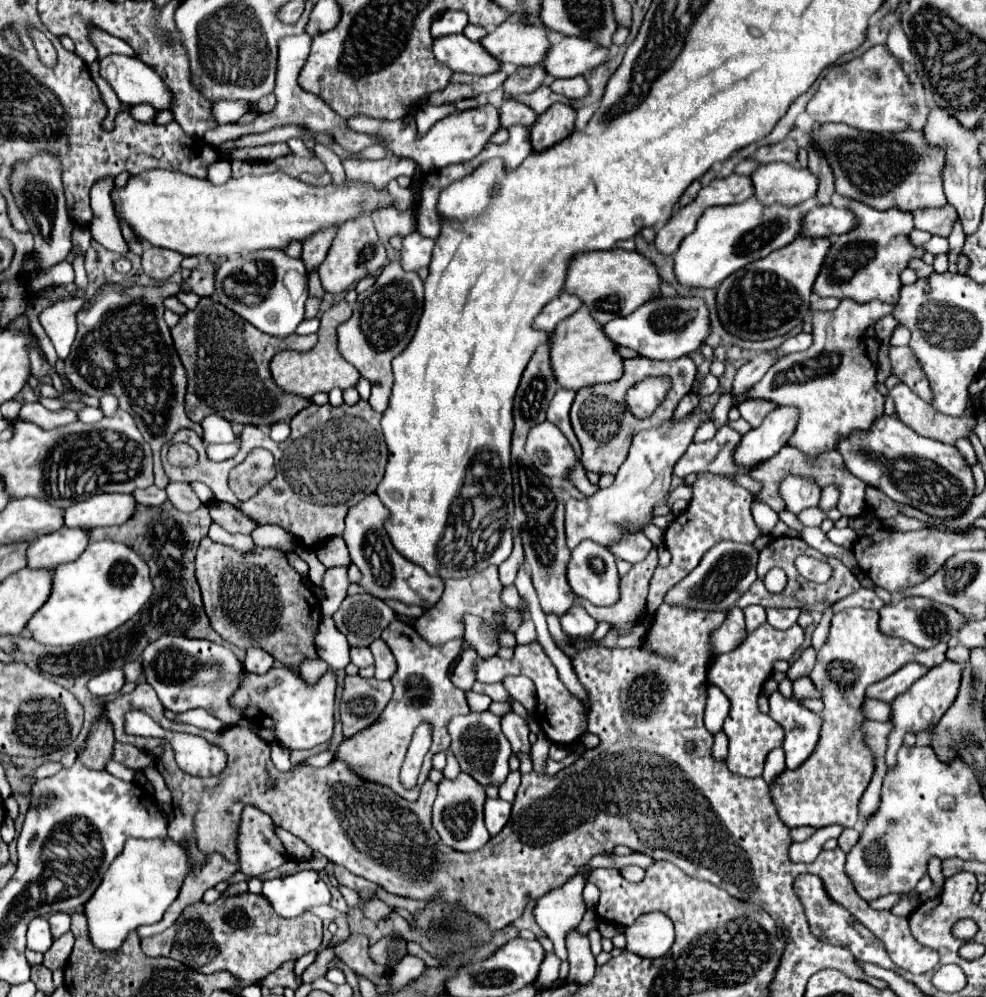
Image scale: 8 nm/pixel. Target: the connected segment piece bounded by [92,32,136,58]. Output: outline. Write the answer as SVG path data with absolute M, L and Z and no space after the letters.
M96 32L96 36L92 36L92 42L96 44L98 50L98 58L104 58L108 54L124 54L124 56L136 56L134 50L120 38L108 36L104 32Z

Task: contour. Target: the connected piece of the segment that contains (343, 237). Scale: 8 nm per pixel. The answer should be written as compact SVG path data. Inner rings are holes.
M362 216L360 220L356 220L356 224L344 224L344 228L340 228L340 232L334 236L332 246L328 250L326 260L320 264L320 280L326 292L330 294L342 294L344 290L348 290L354 282L374 274L386 260L386 250L384 244L380 242L372 218L370 216Z

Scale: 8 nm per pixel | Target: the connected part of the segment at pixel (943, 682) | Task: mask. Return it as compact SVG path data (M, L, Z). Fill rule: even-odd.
M944 660L944 664L934 666L926 676L922 676L916 684L912 684L904 694L900 694L894 702L892 702L892 736L888 738L888 750L886 750L886 768L894 768L896 766L896 752L902 746L902 738L906 732L926 732L932 728L932 724L936 724L936 720L940 720L940 716L944 716L944 712L952 706L956 692L960 688L960 664Z

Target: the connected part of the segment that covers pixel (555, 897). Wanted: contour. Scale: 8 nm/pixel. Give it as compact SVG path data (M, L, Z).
M584 870L572 876L564 886L554 888L544 894L534 904L534 920L544 930L544 934L554 942L554 954L564 962L566 960L566 934L576 928L586 912L582 890L586 884Z

